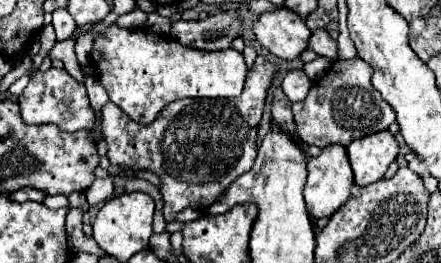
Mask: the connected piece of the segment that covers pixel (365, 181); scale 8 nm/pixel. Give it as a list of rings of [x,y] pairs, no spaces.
[[[389,130],[353,140],[347,146],[347,156],[355,174],[357,186],[369,186],[385,176],[389,164],[397,158],[397,142]]]

